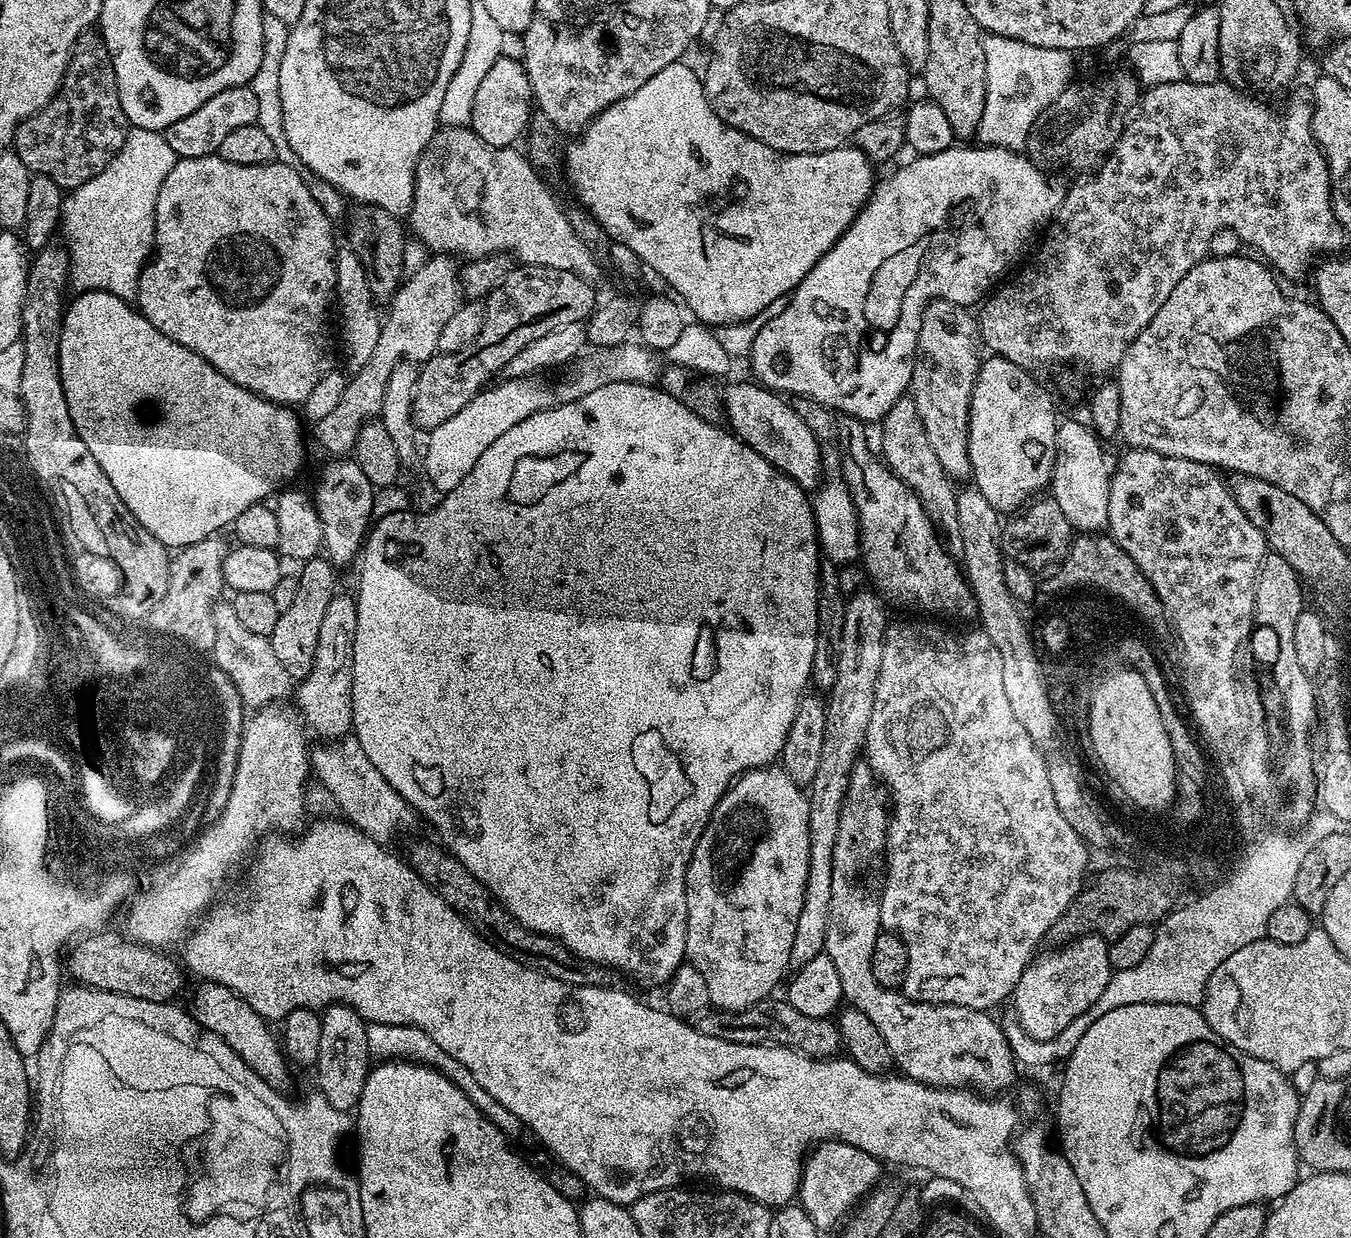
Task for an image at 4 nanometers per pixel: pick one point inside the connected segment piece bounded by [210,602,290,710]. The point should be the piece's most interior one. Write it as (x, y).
(248, 660)

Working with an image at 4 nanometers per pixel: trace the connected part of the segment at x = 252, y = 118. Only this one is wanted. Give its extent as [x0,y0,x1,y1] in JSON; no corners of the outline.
[163,84,257,159]

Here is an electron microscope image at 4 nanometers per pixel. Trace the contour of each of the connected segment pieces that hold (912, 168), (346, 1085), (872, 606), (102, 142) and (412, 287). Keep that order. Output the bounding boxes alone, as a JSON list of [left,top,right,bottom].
[[750,146,1065,422],[314,1004,370,1113],[789,590,890,969],[14,30,130,190],[315,254,462,458]]

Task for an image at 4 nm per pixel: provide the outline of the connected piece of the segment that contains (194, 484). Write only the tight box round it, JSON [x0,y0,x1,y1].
[60,292,304,550]

